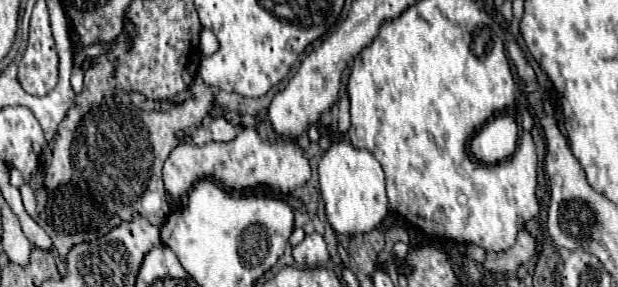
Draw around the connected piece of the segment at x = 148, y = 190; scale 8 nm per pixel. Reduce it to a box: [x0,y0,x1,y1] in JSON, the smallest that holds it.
[73,75,213,227]

